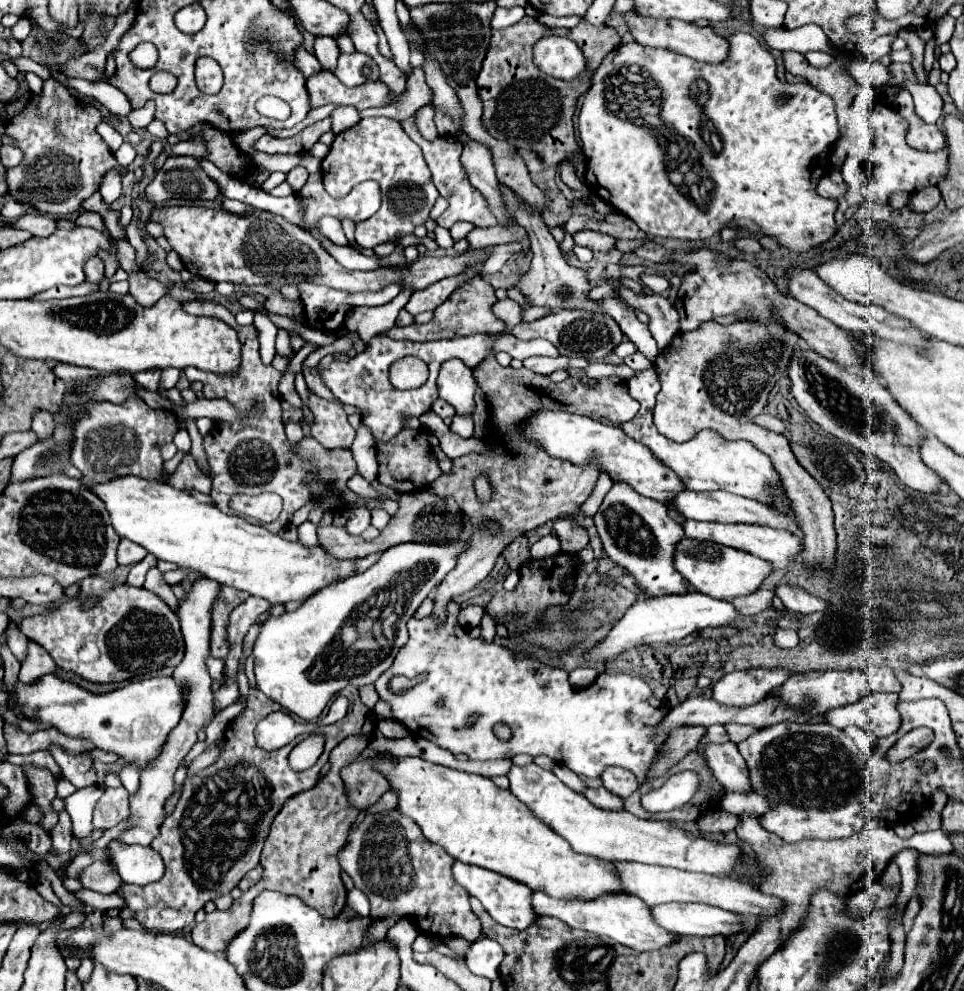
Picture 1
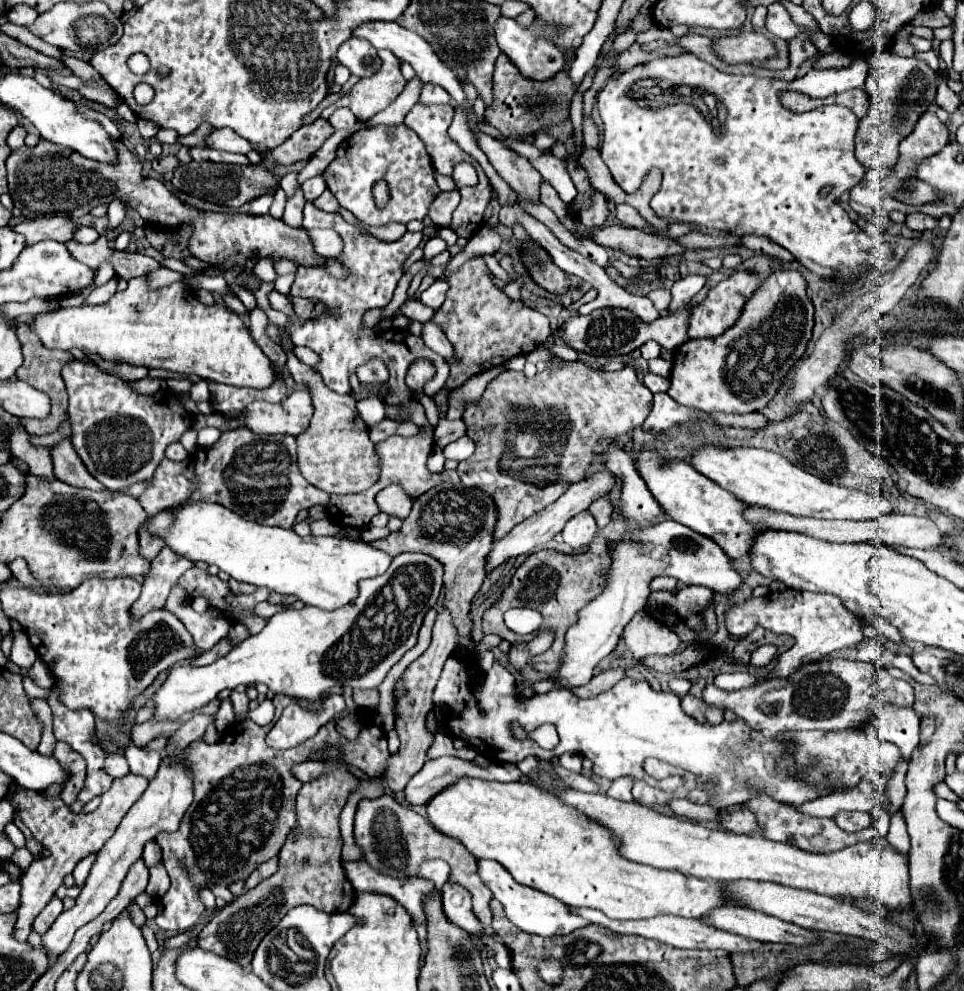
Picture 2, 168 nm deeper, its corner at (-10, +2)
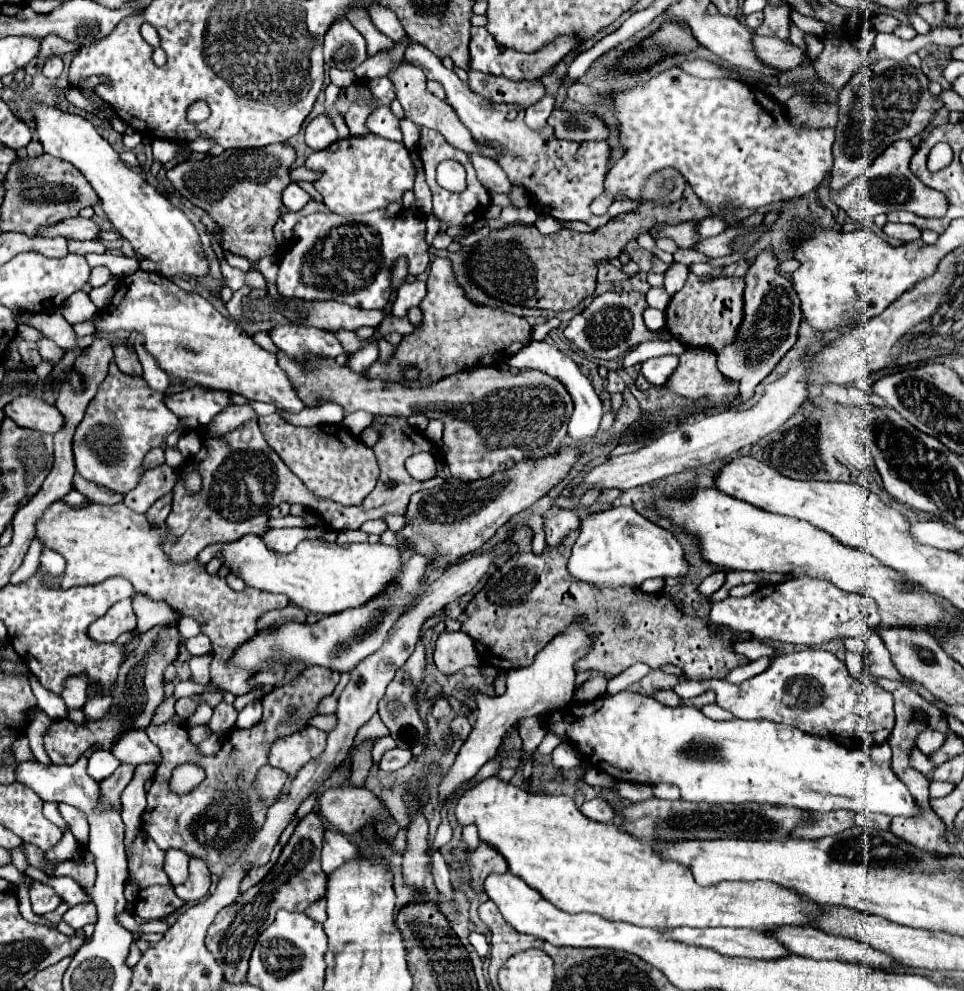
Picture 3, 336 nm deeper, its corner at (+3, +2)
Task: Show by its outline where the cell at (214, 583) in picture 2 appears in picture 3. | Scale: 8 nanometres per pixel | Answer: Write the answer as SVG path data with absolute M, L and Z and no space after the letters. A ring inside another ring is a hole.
M56 500L36 522L34 538L42 542L42 548L50 548L66 560L66 570L60 576L42 574L42 582L48 588L66 590L72 586L98 584L114 576L126 578L132 582L138 594L150 596L152 600L162 600L178 614L192 616L200 622L202 632L210 638L214 648L214 660L210 664L210 680L214 684L218 684L224 692L232 692L234 696L242 696L252 690L248 686L248 678L252 674L228 668L226 660L232 656L232 650L240 646L240 642L246 642L252 632L256 632L256 620L266 610L286 608L290 604L286 596L252 588L234 592L226 586L224 578L208 574L206 568L196 560L188 564L170 564L160 548L160 538L164 538L164 524L154 528L144 518L144 514L132 512L122 502L112 506L92 502L84 508L74 508L62 500Z

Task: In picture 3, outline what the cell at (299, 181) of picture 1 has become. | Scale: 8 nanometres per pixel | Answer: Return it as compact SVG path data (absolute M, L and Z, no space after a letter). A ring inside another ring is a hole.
M292 182L282 196L282 202L290 208L290 212L298 212L306 202L310 200L310 194L306 190L302 190L296 182Z

